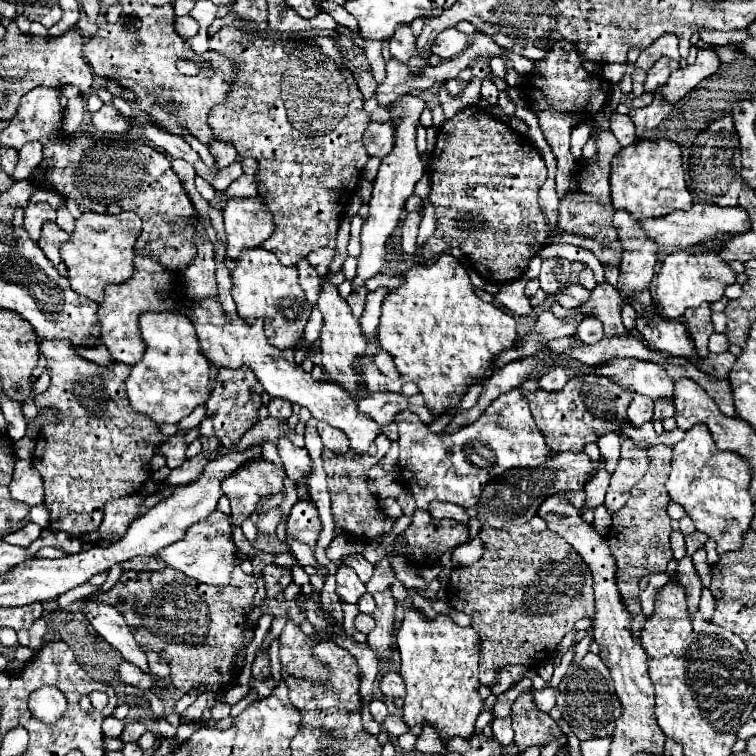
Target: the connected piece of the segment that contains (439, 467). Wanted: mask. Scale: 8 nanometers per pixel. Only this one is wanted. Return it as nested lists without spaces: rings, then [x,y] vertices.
[[[520,390],[500,394],[476,422],[450,434],[430,432],[428,424],[410,410],[398,412],[396,424],[400,432],[398,470],[414,496],[416,506],[422,510],[428,510],[434,500],[472,508],[480,502],[484,488],[500,474],[512,468],[536,468],[554,456],[534,424],[528,402],[520,396]]]

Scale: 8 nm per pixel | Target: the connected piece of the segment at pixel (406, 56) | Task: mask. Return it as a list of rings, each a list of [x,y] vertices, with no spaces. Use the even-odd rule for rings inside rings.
[[[400,24],[396,28],[396,32],[394,32],[394,36],[390,38],[390,54],[396,60],[406,64],[414,56],[414,42],[416,42],[416,38],[414,38],[410,26],[408,24],[404,24],[404,26]]]

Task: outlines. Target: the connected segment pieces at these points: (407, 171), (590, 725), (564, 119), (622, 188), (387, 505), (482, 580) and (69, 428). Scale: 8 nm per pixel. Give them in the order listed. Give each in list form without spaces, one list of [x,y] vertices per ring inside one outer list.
[[[404,94],[400,96],[392,106],[392,120],[396,124],[396,144],[394,150],[382,158],[378,176],[374,180],[374,190],[372,190],[372,198],[370,198],[370,214],[364,220],[362,226],[362,234],[360,234],[360,242],[362,242],[362,252],[358,256],[358,274],[352,280],[352,288],[360,288],[366,284],[368,278],[376,276],[382,266],[386,264],[386,242],[392,236],[392,232],[396,230],[396,226],[400,224],[400,218],[404,218],[406,210],[404,204],[406,200],[414,194],[414,188],[418,184],[418,180],[426,174],[424,162],[416,150],[416,122],[422,114],[422,110],[426,108],[426,102],[420,96],[412,96],[412,94]]]
[[[586,654],[578,664],[570,664],[568,674],[560,682],[560,696],[556,706],[562,710],[562,718],[570,724],[578,740],[610,736],[614,730],[614,722],[622,710],[614,694],[608,666],[602,664],[596,654]]]
[[[558,40],[550,48],[550,54],[544,60],[536,62],[532,70],[532,78],[526,78],[522,88],[524,86],[528,88],[528,98],[532,100],[532,108],[540,120],[544,138],[552,146],[552,152],[558,160],[556,194],[562,200],[570,188],[570,180],[576,170],[576,162],[570,152],[570,130],[580,122],[592,120],[594,114],[602,110],[602,106],[608,102],[612,86],[604,76],[598,76],[598,74],[592,76],[584,70],[582,60],[574,50],[574,44],[568,40]]]
[[[638,140],[622,148],[612,158],[610,188],[614,208],[626,210],[634,220],[658,218],[676,210],[690,210],[692,206],[692,192],[684,180],[682,152],[672,140]]]
[[[382,498],[382,500],[380,500],[380,506],[382,506],[382,510],[384,510],[390,518],[400,518],[400,516],[402,516],[402,510],[400,510],[396,498]]]
[[[482,528],[480,540],[484,544],[484,554],[472,566],[458,566],[452,570],[448,580],[448,600],[450,606],[472,616],[472,628],[482,638],[482,654],[480,654],[480,682],[486,686],[494,686],[498,680],[498,672],[510,664],[524,666],[540,666],[544,664],[560,644],[560,640],[574,628],[574,624],[584,616],[595,615],[594,594],[592,594],[592,578],[588,566],[582,562],[580,554],[574,552],[564,538],[554,534],[552,530],[522,530],[512,536],[506,530]]]
[[[38,336],[38,348],[46,358],[46,370],[52,380],[48,390],[34,398],[34,404],[38,408],[56,408],[62,414],[62,422],[58,426],[46,426],[44,432],[38,434],[32,460],[36,460],[34,466],[44,480],[44,506],[52,518],[48,530],[62,530],[68,536],[80,538],[100,526],[104,504],[108,500],[140,492],[142,484],[150,478],[150,458],[154,456],[154,448],[160,446],[166,436],[158,432],[158,426],[154,426],[150,418],[132,410],[124,390],[124,382],[132,370],[130,364],[114,362],[112,366],[98,366],[82,358],[68,340],[46,340]]]

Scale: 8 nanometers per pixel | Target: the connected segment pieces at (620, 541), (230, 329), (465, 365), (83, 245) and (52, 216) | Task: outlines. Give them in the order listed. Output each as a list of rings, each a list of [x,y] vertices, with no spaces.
[[[656,444],[648,450],[650,456],[650,468],[646,476],[634,486],[628,502],[622,510],[618,510],[612,516],[612,526],[608,532],[610,550],[618,562],[618,588],[626,602],[626,608],[638,616],[632,618],[632,632],[634,638],[640,638],[642,628],[646,622],[640,602],[638,602],[638,582],[652,574],[652,572],[666,572],[666,564],[672,560],[672,548],[670,548],[670,516],[666,512],[666,506],[670,502],[670,496],[666,492],[666,478],[670,474],[670,456],[672,448],[666,444]]]
[[[208,298],[206,302],[194,304],[194,316],[190,320],[196,326],[196,334],[198,334],[202,352],[206,354],[206,358],[210,362],[214,362],[220,368],[230,368],[230,370],[242,370],[246,366],[258,378],[264,392],[270,394],[272,398],[280,396],[280,398],[290,400],[292,404],[304,406],[310,410],[310,414],[316,420],[324,420],[330,426],[344,430],[346,436],[352,440],[350,448],[356,454],[366,454],[370,444],[374,442],[374,438],[382,432],[380,424],[366,418],[364,414],[358,414],[356,398],[350,398],[350,394],[346,394],[346,390],[342,390],[342,386],[338,386],[334,382],[314,380],[312,374],[302,372],[302,368],[294,360],[290,360],[288,350],[278,350],[278,348],[270,346],[264,336],[262,322],[252,322],[252,324],[240,322],[240,320],[228,322],[222,316],[218,298],[216,300]]]
[[[442,254],[434,264],[428,266],[416,262],[400,278],[404,284],[388,290],[384,296],[378,340],[380,346],[392,354],[404,380],[416,382],[420,386],[426,406],[430,406],[430,410],[436,414],[444,414],[446,410],[458,406],[460,398],[466,394],[466,382],[470,382],[470,378],[480,378],[486,374],[486,366],[492,362],[494,354],[502,352],[506,346],[514,346],[516,322],[506,310],[484,302],[476,294],[466,268],[452,254]]]
[[[84,212],[76,220],[76,230],[70,234],[70,240],[64,242],[60,248],[60,256],[68,268],[68,280],[72,290],[100,304],[104,300],[106,284],[126,282],[134,272],[132,258],[140,232],[142,222],[134,212],[120,212],[120,214]]]
[[[38,202],[38,204],[30,204],[26,208],[24,214],[24,230],[30,234],[30,238],[34,242],[40,240],[40,232],[42,232],[42,224],[48,220],[56,220],[56,210],[46,204],[46,202]]]

